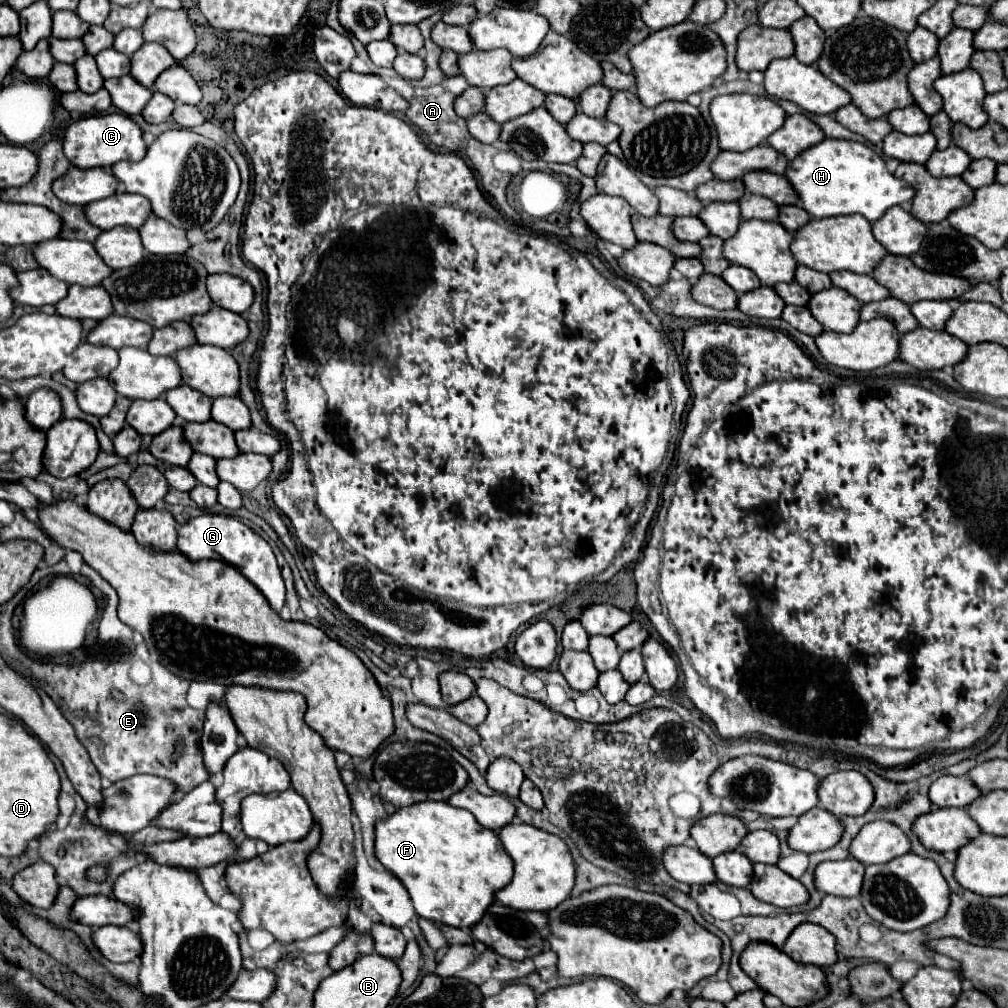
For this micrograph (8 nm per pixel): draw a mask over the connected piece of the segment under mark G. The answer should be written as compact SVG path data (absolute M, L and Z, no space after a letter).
M205 514L197 516L185 524L179 526L179 540L177 550L183 552L191 560L203 560L203 558L217 558L227 564L231 564L235 570L239 570L259 592L267 598L271 608L279 612L285 604L285 584L275 560L275 554L271 546L257 536L249 526L235 518L227 518L221 514Z

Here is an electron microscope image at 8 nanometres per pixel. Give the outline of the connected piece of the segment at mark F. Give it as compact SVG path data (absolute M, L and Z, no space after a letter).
M437 800L411 804L411 808L399 808L385 820L377 820L375 854L379 862L405 884L419 916L455 928L471 928L473 924L477 924L491 904L493 894L499 888L507 886L513 876L513 862L505 854L505 850L501 850L497 834L483 828L469 810L453 808L451 804Z

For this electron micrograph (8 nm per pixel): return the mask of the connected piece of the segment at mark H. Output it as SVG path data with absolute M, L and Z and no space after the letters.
M825 138L817 146L807 148L789 162L785 174L799 194L799 204L811 218L829 218L843 214L863 214L869 222L879 220L887 208L913 200L915 190L893 176L883 158L869 146L853 140Z

